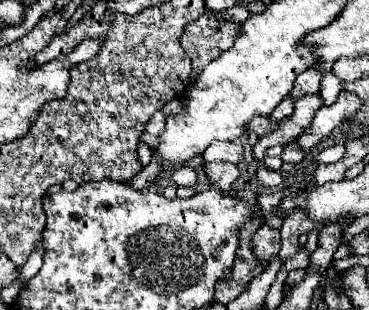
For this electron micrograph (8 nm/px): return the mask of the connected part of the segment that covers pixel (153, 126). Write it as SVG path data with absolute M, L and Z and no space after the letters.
M158 111L156 115L152 115L152 119L148 121L148 127L146 127L146 131L148 133L152 133L152 135L160 135L162 131L164 131L164 127L166 127L166 113L164 111Z

